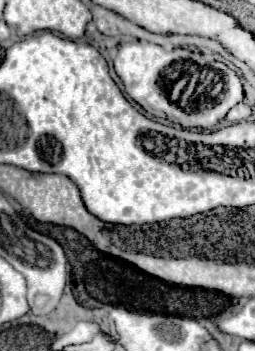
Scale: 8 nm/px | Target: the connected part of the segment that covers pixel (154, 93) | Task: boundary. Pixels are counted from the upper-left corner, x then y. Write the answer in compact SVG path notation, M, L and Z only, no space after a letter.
M128 42L122 44L118 50L118 56L114 58L114 70L120 76L120 80L124 82L126 92L150 114L150 116L170 116L172 114L172 102L168 100L166 90L160 86L162 74L164 70L174 64L174 60L186 60L186 58L178 58L180 50L164 50L158 44L142 44L142 42Z

